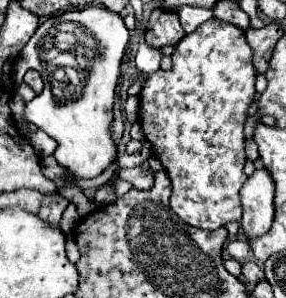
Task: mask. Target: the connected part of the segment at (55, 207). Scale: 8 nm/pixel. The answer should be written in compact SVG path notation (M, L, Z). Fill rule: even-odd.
M57 191L51 195L43 195L43 205L39 209L39 217L51 225L57 225L61 221L61 215L69 201L65 197L57 197Z

